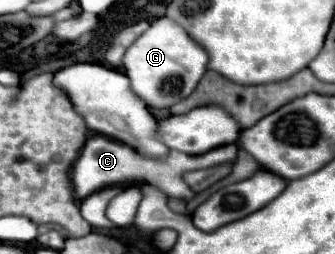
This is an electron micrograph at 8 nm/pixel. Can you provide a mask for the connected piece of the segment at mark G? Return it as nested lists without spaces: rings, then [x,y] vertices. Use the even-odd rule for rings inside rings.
[[[167,17],[155,19],[151,27],[139,35],[123,55],[123,67],[131,81],[131,89],[151,109],[169,109],[171,105],[191,95],[201,75],[205,73],[205,65],[207,53],[197,43],[193,43],[183,27]]]

